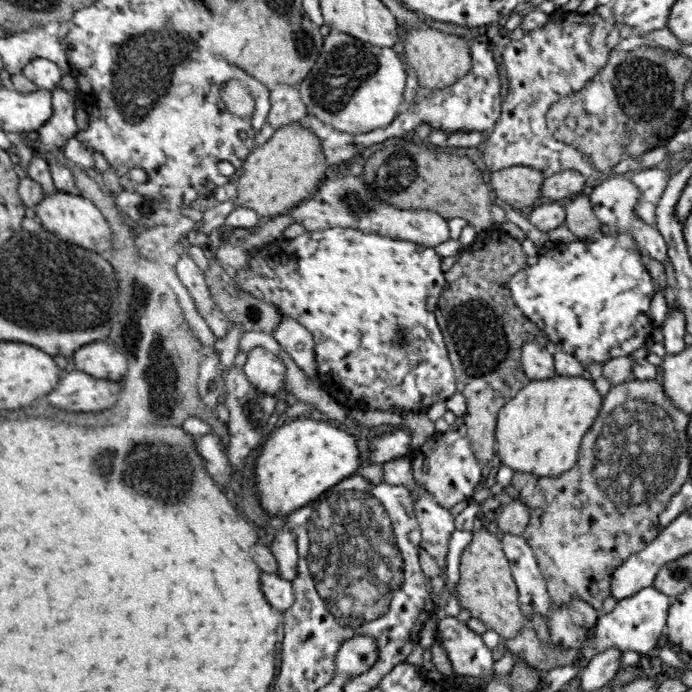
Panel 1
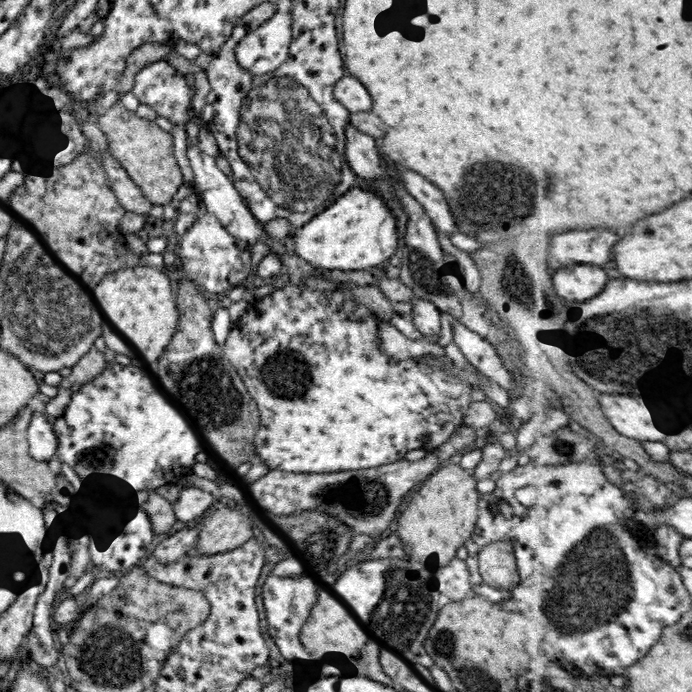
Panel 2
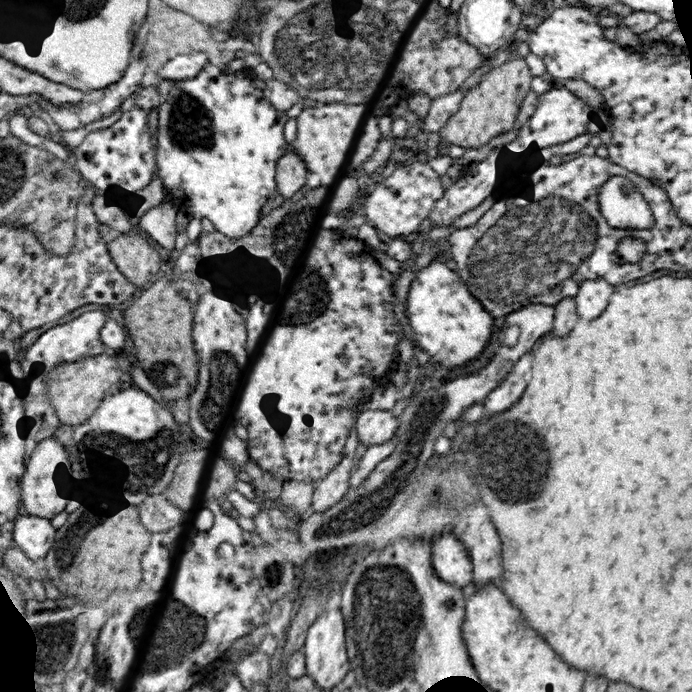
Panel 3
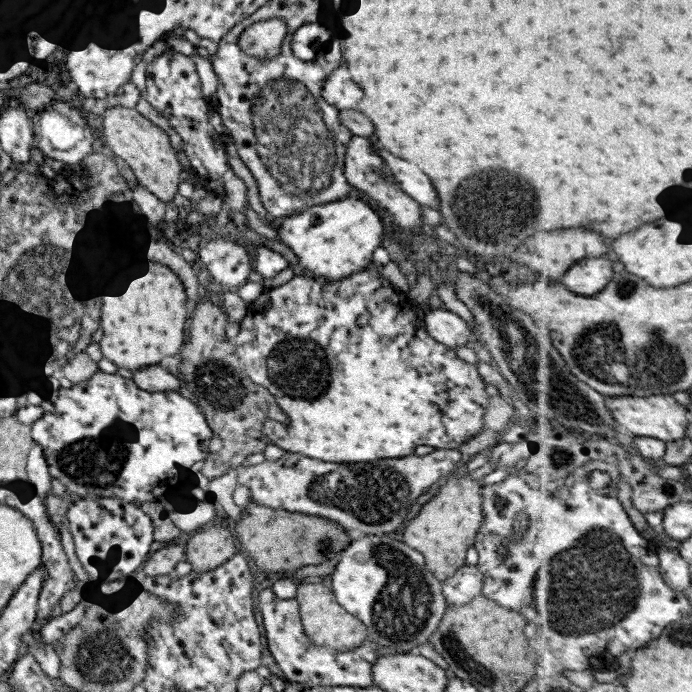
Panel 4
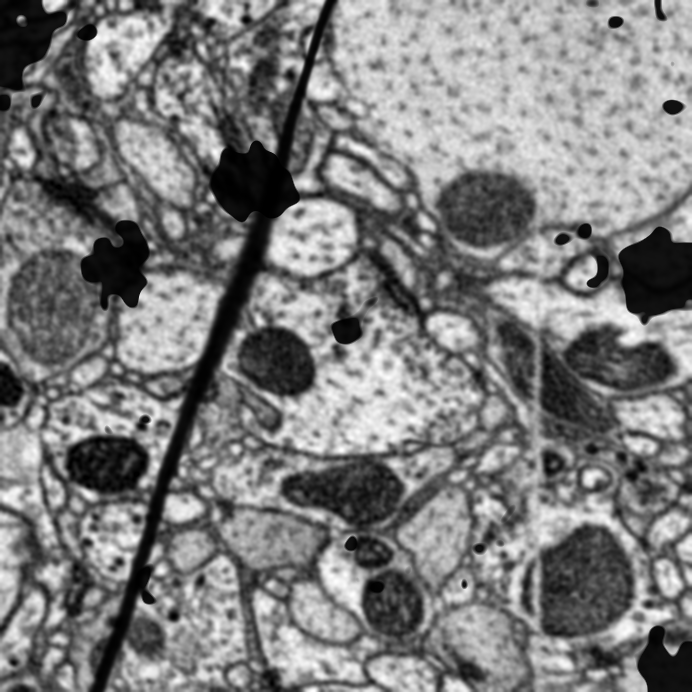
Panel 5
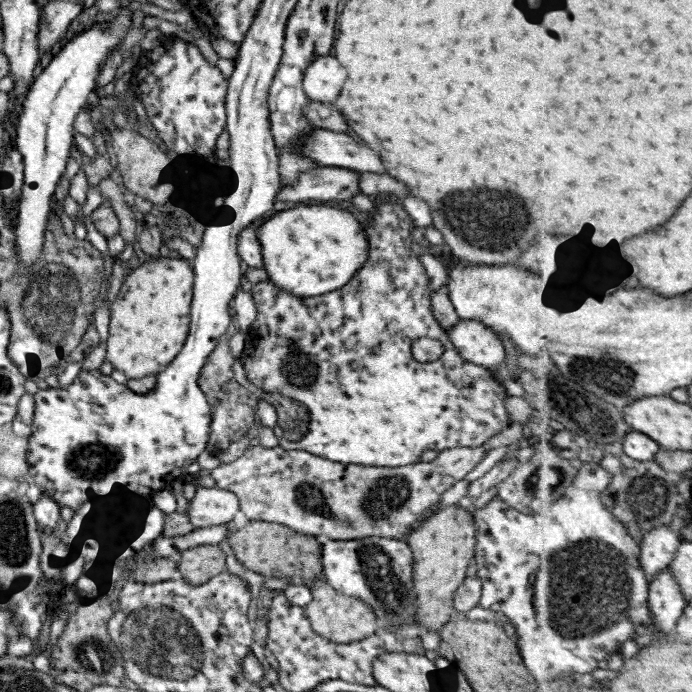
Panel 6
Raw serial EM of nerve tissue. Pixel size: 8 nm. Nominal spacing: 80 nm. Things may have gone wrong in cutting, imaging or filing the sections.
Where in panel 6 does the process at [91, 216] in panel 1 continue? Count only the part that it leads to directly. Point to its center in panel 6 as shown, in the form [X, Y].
[677, 426]

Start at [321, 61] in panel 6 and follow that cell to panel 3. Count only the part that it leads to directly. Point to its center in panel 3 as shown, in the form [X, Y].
[590, 301]

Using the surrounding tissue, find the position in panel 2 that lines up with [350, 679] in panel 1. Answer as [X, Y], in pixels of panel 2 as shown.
[267, 26]

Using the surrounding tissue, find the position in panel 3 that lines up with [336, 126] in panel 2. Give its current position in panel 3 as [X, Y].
[559, 293]

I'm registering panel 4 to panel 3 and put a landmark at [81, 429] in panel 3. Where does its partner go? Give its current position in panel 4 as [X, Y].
[366, 634]

